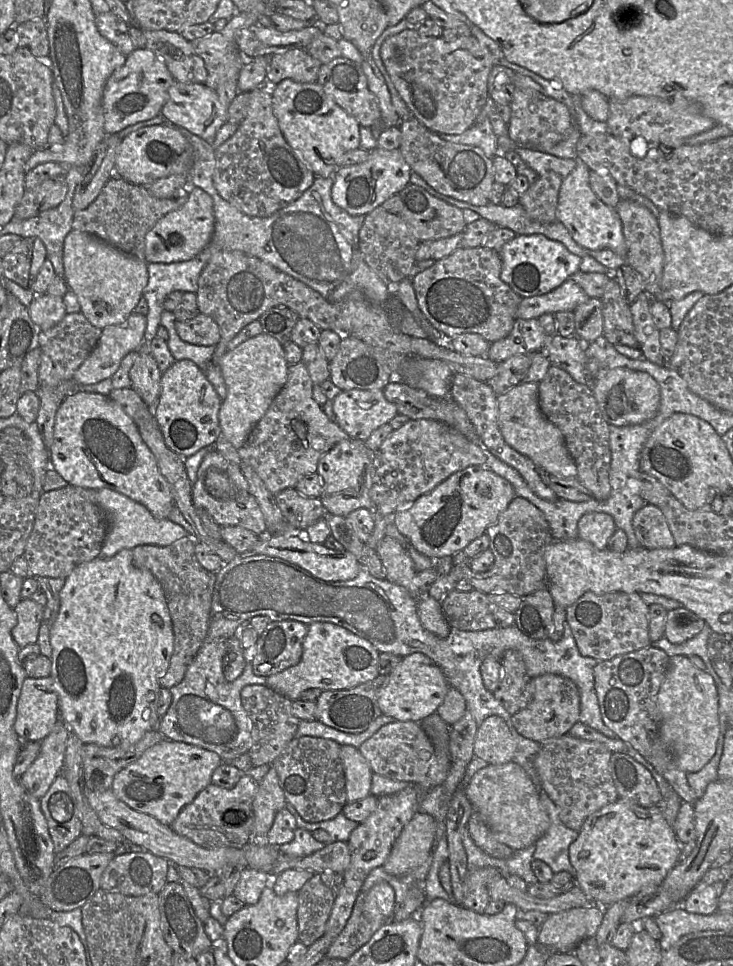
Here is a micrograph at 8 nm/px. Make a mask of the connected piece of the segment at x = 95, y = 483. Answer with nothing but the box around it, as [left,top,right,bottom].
[49,391,174,519]

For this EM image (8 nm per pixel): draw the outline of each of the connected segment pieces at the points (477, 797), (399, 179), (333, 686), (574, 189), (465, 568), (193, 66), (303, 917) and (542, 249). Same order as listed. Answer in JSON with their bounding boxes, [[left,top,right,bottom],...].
[[464,762,550,851],[331,148,412,216],[267,622,380,701],[557,158,627,257],[448,496,554,597],[142,30,207,84],[298,873,335,947],[497,234,581,298]]

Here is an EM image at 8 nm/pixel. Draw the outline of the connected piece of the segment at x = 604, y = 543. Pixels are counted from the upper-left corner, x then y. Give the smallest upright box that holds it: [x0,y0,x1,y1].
[578,512,616,550]

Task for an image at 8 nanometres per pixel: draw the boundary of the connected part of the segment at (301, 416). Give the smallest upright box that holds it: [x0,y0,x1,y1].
[237,362,356,495]

